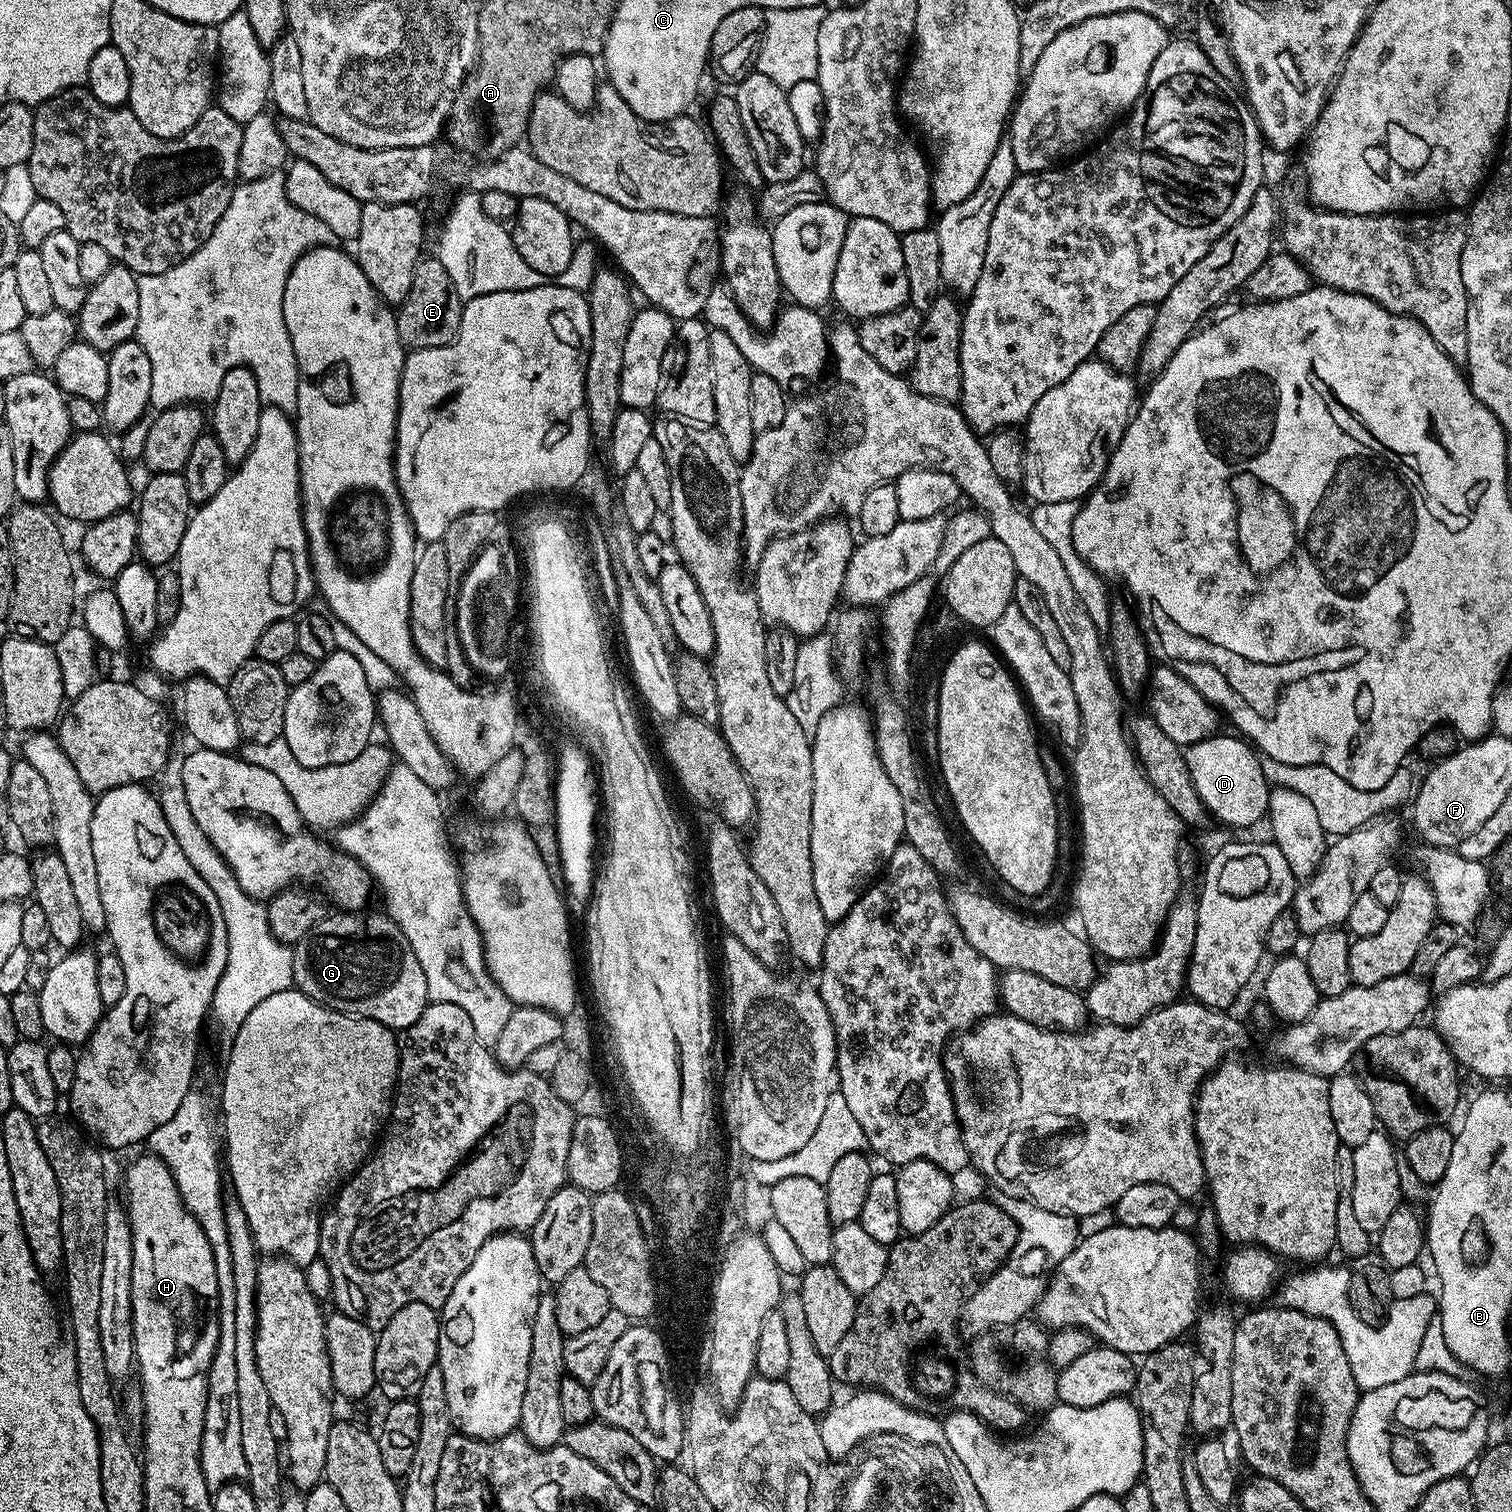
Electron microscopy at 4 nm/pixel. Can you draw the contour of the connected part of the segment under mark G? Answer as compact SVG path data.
M336 910L333 911L333 916L331 913L325 915L323 920L319 920L310 930L310 934L306 934L306 938L302 938L292 948L292 957L294 958L294 978L292 982L305 996L315 1000L317 1004L323 1004L325 1008L333 1008L336 1012L347 1012L349 1016L359 1016L361 1020L373 1020L393 1030L403 1030L414 1026L414 1022L418 1022L422 1010L428 1007L430 1003L428 987L426 986L426 974L422 974L422 962L418 962L410 942L406 942L406 934L402 934L402 930L393 922L392 917L383 911L380 911L381 913L372 911L345 912Z

